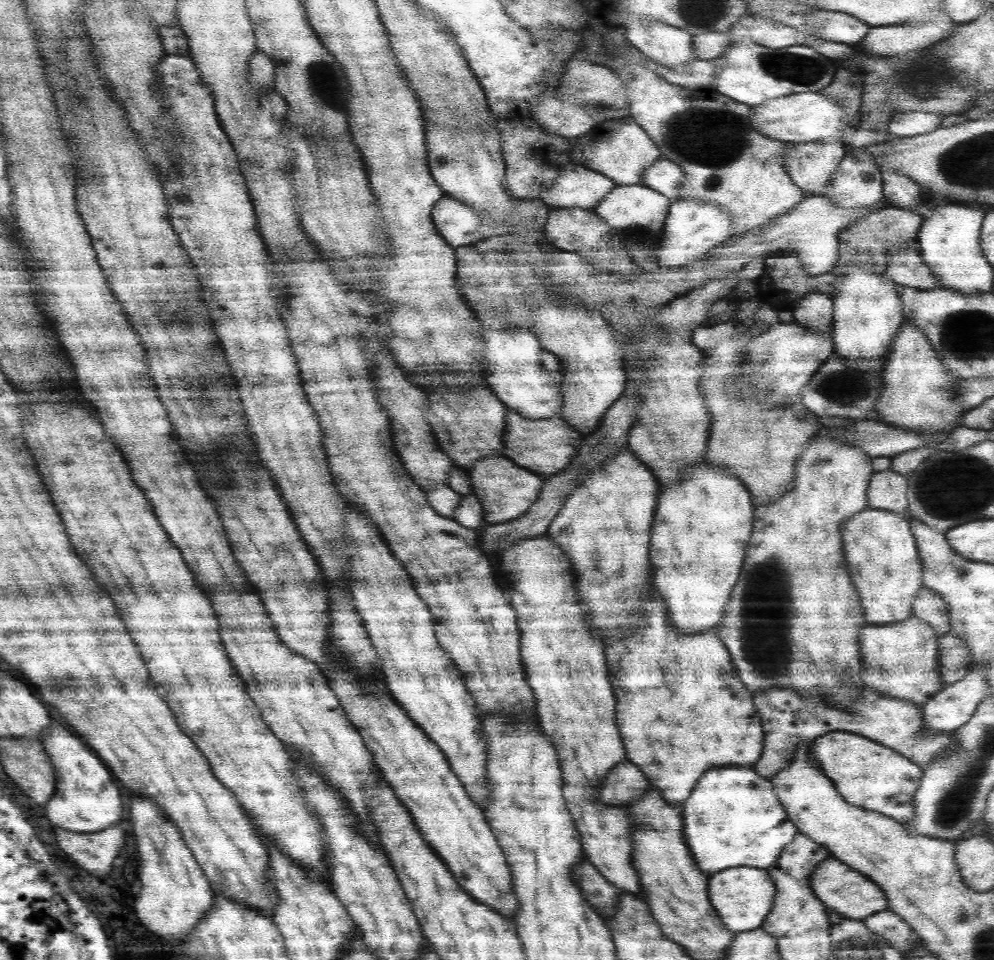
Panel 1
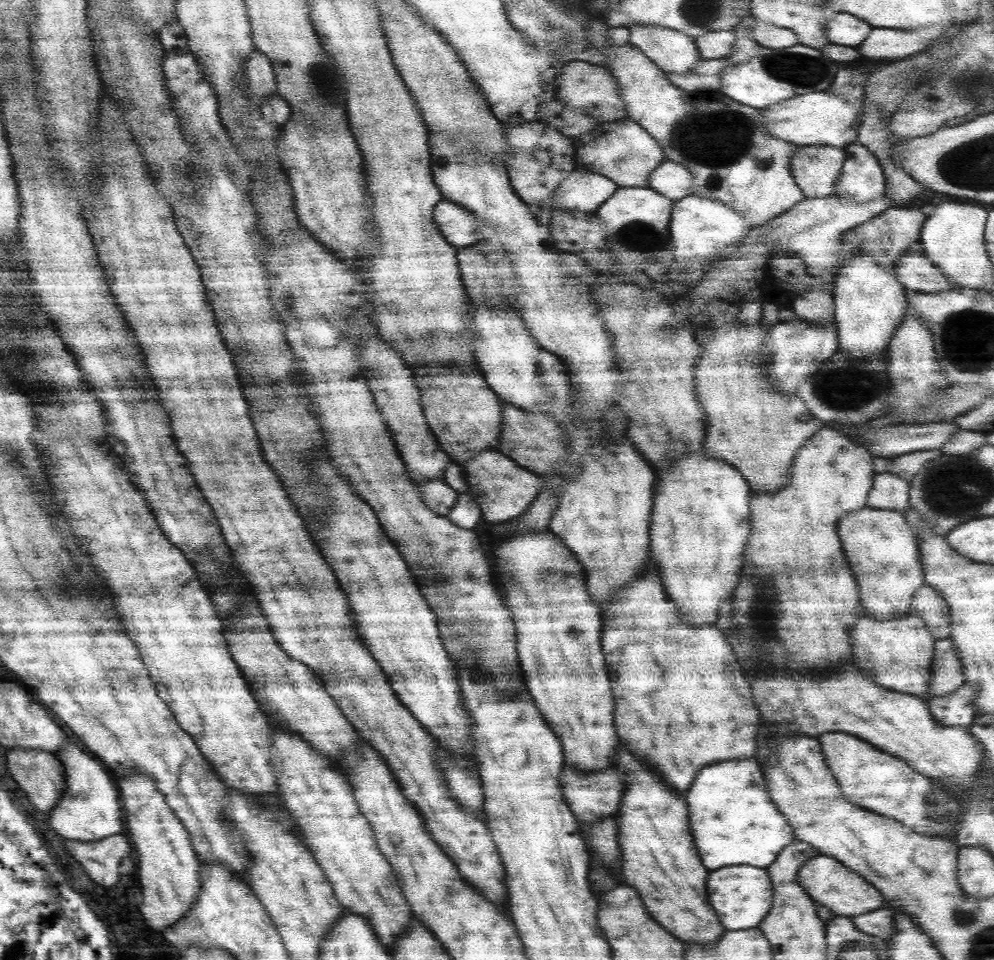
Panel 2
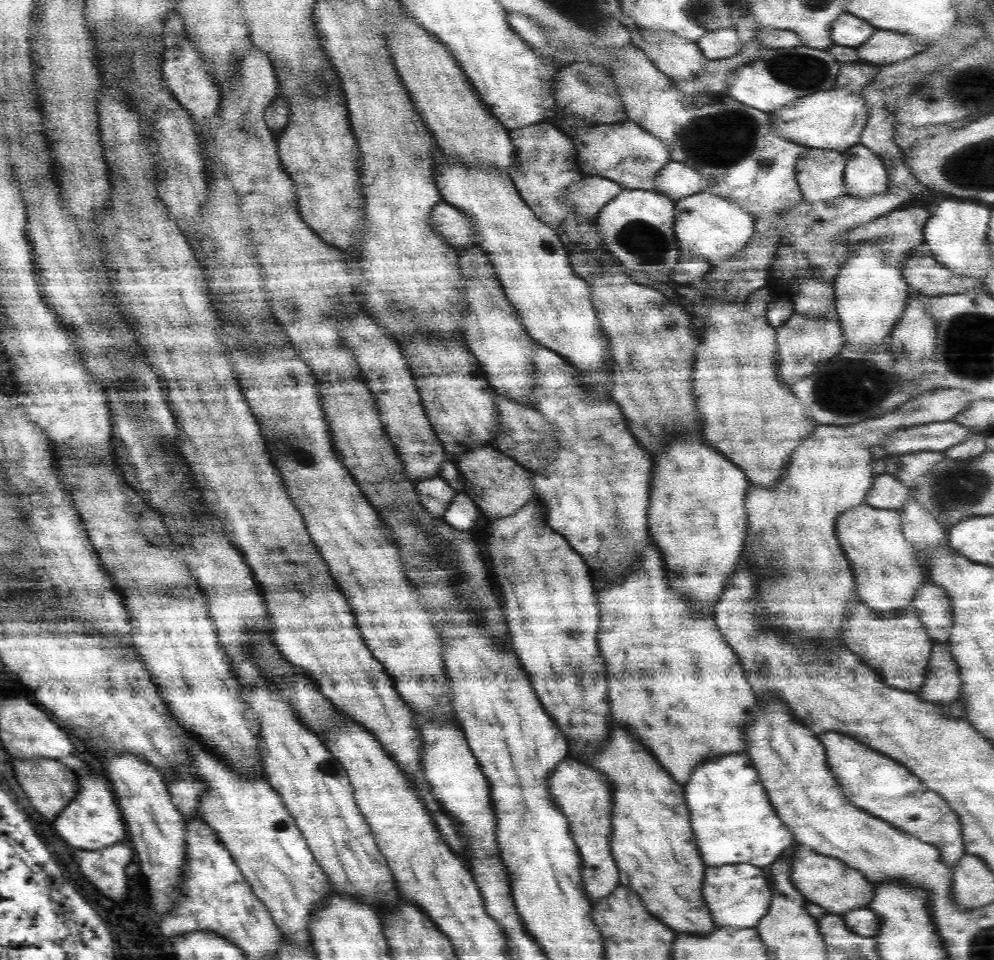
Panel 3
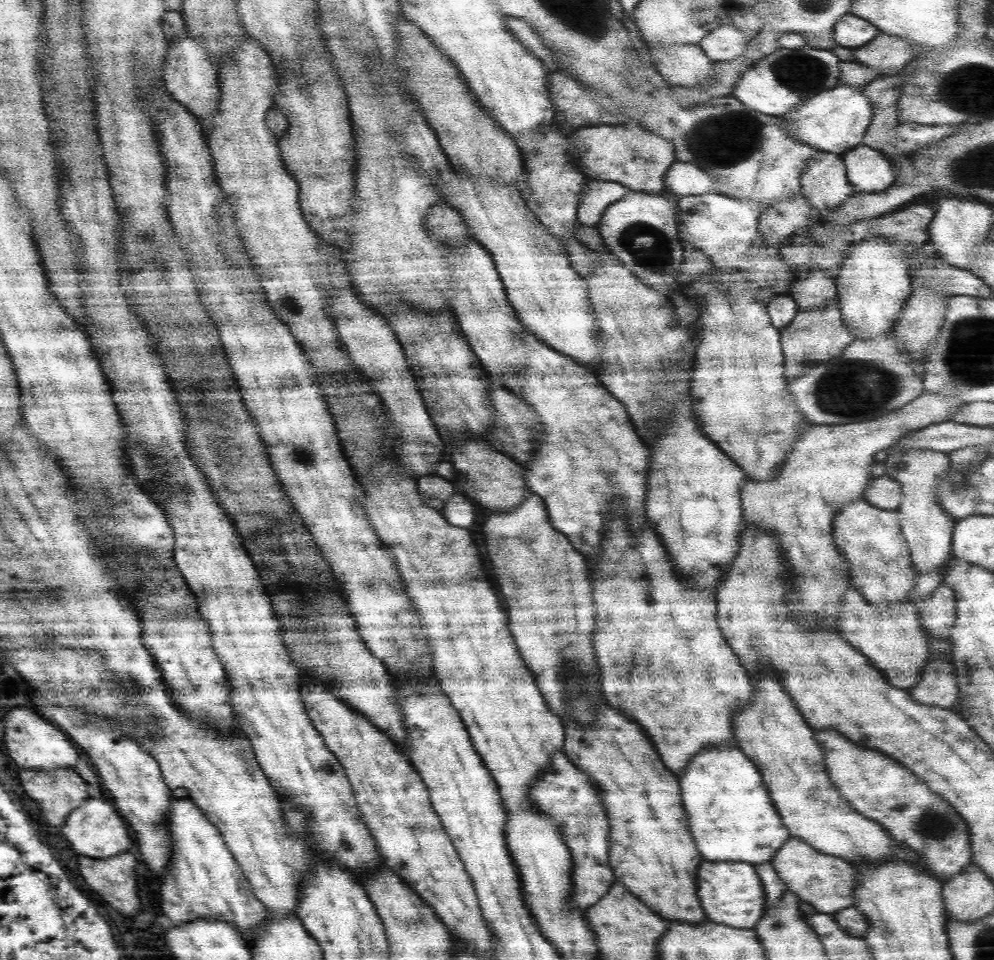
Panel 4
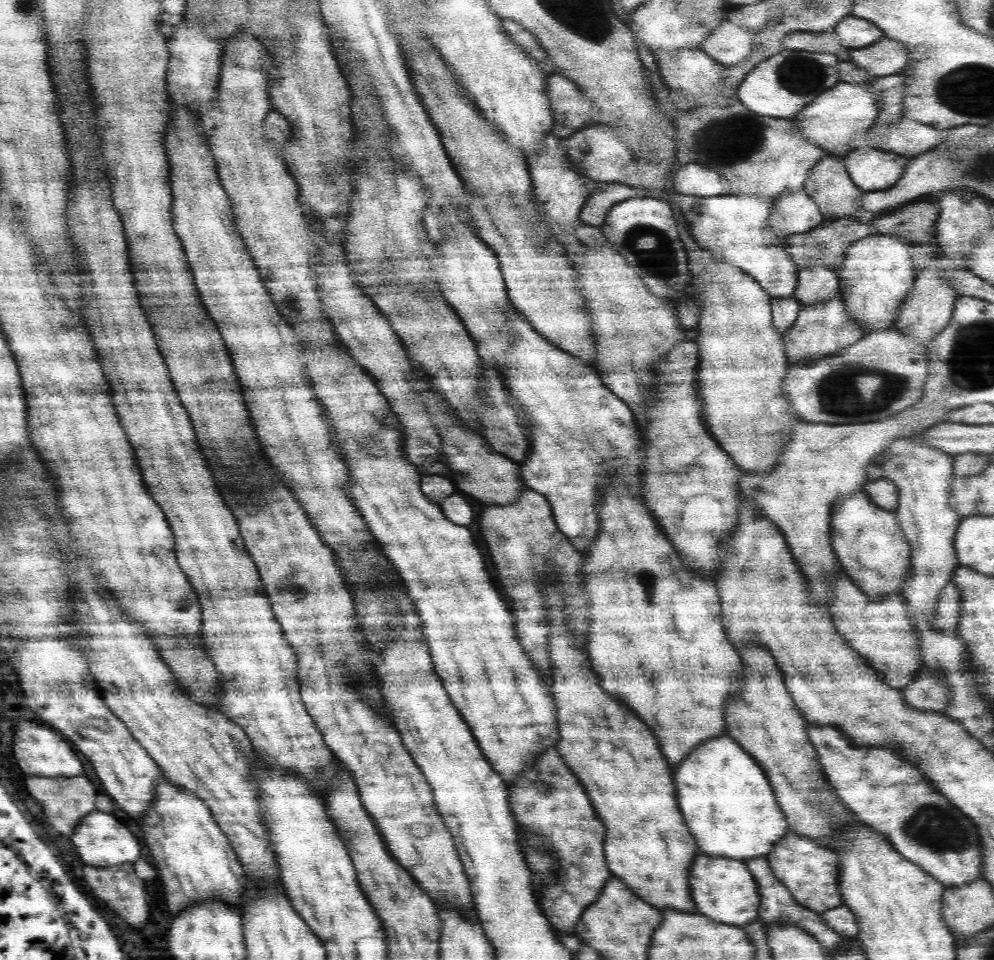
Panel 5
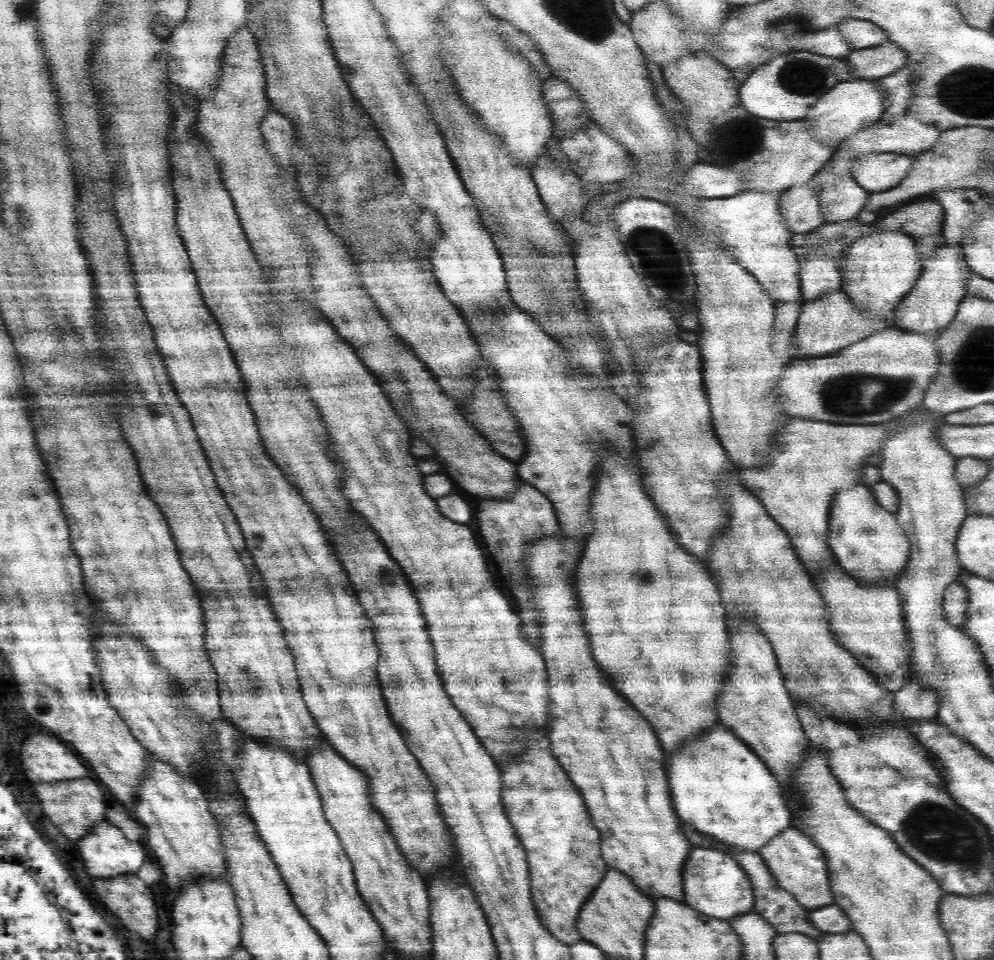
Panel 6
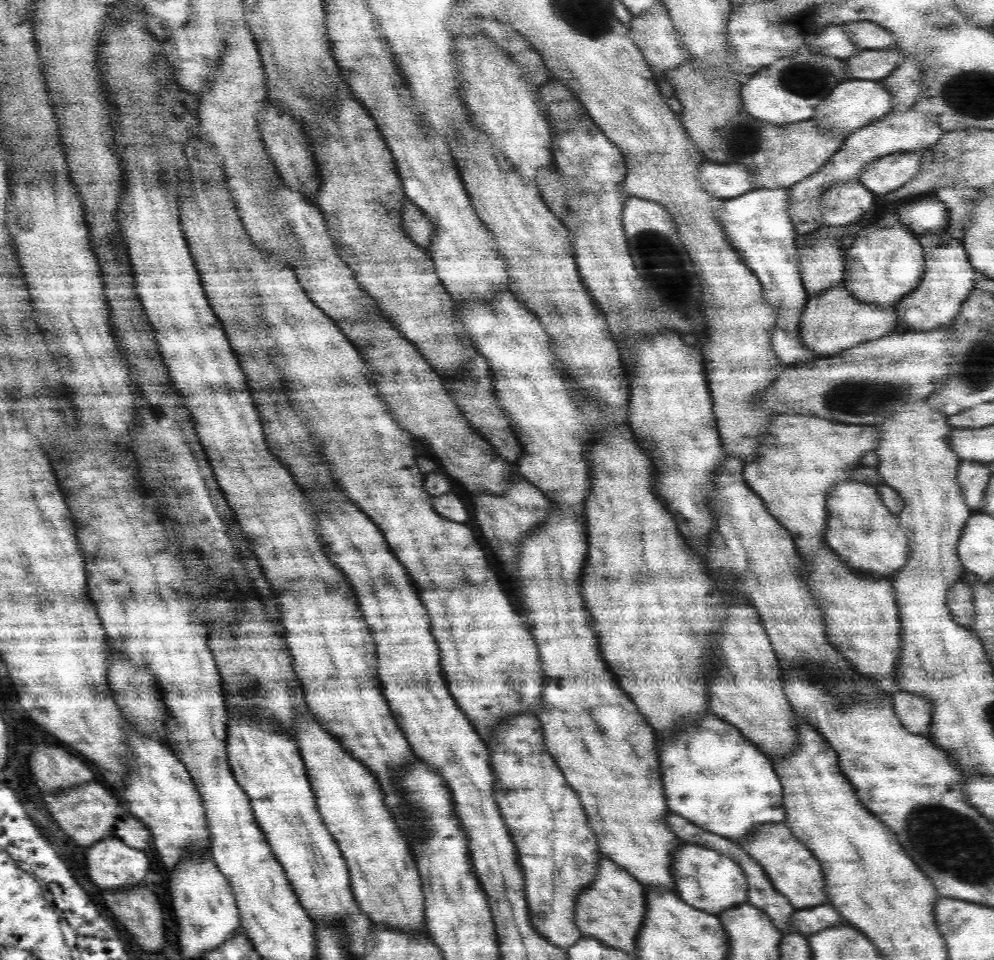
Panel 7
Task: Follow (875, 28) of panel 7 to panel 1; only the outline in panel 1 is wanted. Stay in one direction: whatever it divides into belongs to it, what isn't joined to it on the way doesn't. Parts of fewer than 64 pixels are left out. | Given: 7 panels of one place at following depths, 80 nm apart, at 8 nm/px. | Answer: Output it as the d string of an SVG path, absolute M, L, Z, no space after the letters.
M817 12L814 17L809 17L809 21L815 23L814 32L817 36L844 44L860 42L870 30L868 24L844 12Z

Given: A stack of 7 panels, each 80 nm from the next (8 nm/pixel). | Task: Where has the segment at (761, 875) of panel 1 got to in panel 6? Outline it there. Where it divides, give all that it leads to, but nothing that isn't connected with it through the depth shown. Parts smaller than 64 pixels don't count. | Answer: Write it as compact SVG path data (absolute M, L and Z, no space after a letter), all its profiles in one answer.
M694 848L690 862L686 862L684 886L686 886L686 904L690 904L698 913L723 921L732 921L753 912L754 893L749 875L741 864L718 850Z

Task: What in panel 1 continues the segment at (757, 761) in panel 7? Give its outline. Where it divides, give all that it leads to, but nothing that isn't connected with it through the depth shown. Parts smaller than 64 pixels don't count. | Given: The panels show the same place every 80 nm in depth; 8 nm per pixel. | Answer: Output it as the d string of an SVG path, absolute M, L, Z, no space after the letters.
M724 768L724 770L714 770L714 774L704 774L706 778L701 780L697 784L697 788L690 794L690 798L686 798L686 801L683 802L683 815L682 815L682 824L681 824L681 836L684 838L684 845L688 852L694 854L700 870L704 874L714 874L714 872L720 872L724 868L732 868L732 866L754 866L754 868L768 868L772 866L780 852L784 850L786 844L794 841L795 835L799 833L797 826L794 824L793 820L789 818L789 812L786 812L785 808L782 807L780 801L778 801L778 796L774 793L773 784L768 779L764 779L762 776L758 775L754 768Z

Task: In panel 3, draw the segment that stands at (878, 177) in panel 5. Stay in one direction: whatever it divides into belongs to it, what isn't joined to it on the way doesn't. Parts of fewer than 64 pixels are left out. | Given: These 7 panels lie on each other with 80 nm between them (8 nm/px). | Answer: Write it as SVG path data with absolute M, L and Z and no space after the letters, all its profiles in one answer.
M850 150L843 171L843 192L858 198L868 198L888 191L888 169L876 153L860 156Z

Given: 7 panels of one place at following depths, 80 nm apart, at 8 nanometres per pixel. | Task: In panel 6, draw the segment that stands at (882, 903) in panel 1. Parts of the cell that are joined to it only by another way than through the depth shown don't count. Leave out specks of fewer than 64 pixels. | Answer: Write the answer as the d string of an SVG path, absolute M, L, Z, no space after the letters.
M792 826L782 830L757 854L770 869L777 885L792 894L804 908L820 909L836 903L829 885L829 860L826 859L826 852L799 830Z

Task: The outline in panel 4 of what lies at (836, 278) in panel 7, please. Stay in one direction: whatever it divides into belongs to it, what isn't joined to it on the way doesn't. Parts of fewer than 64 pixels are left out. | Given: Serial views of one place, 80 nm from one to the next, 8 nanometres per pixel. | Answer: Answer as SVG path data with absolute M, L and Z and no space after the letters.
M816 270L796 280L790 294L802 311L828 308L838 301L836 281L830 280L822 270Z

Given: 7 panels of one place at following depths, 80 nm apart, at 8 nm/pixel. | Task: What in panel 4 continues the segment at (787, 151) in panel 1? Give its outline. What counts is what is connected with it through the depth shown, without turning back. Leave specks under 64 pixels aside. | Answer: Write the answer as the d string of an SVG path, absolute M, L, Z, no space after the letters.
M817 150L804 164L800 174L802 196L815 208L838 208L846 198L856 194L847 180L841 154Z

